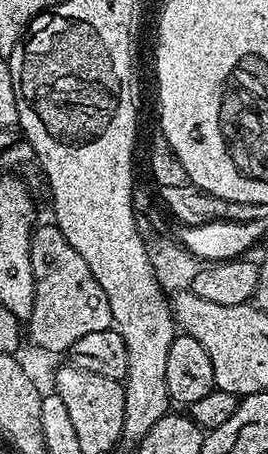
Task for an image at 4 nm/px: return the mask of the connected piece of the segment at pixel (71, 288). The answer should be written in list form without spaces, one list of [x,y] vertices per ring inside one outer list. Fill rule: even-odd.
[[[38,224],[31,239],[31,267],[35,279],[33,310],[27,322],[29,337],[41,349],[49,353],[64,354],[83,335],[103,331],[113,323],[111,303],[103,295],[103,287],[95,283],[91,267],[87,267],[83,255],[67,243],[56,224]]]

